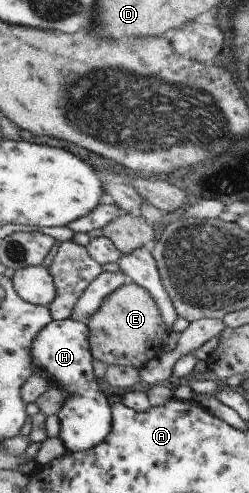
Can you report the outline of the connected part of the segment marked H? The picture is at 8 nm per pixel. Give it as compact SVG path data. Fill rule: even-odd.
M75 318L51 321L35 340L32 356L37 370L45 371L54 384L71 394L63 411L58 414L61 421L59 437L64 442L65 450L71 453L86 452L106 442L114 430L114 416L112 406L109 406L107 396L101 392L97 376L93 374L95 358L90 350L88 323Z

